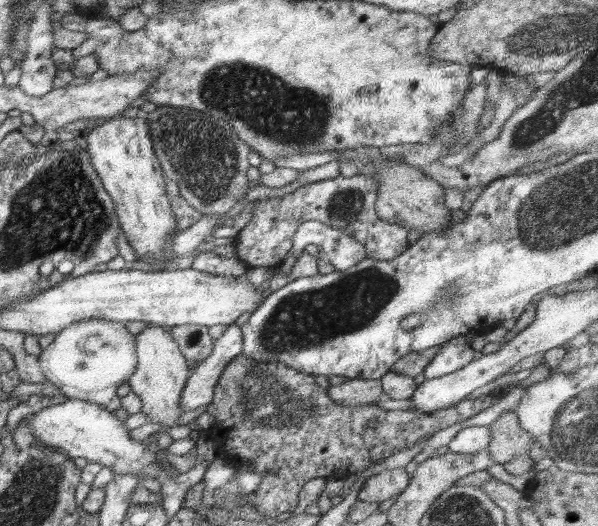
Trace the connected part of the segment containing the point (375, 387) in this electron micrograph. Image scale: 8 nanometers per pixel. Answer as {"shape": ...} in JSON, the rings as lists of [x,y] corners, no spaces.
{"shape":[[[346,379],[339,385],[327,387],[326,393],[333,401],[347,406],[377,403],[386,398],[381,379]]]}

